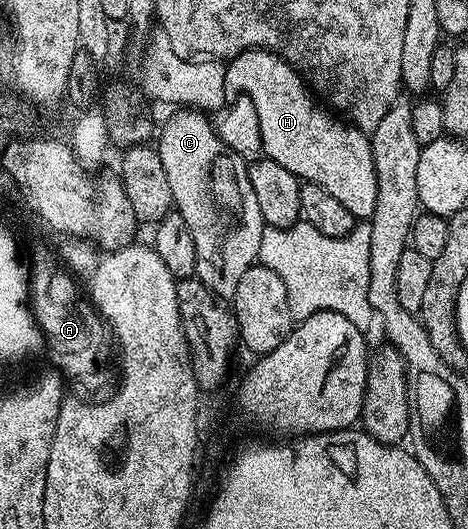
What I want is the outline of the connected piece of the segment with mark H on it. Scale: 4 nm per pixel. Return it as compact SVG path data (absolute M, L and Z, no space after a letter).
M247 49L226 62L225 68L228 90L232 94L248 97L257 111L266 160L281 163L281 167L285 167L285 171L293 171L300 182L325 187L325 191L329 191L329 195L333 195L333 199L337 199L344 207L349 207L357 219L370 218L377 203L377 175L368 134L336 119L326 108L318 109L315 106L316 98L309 92L299 72L268 49Z

